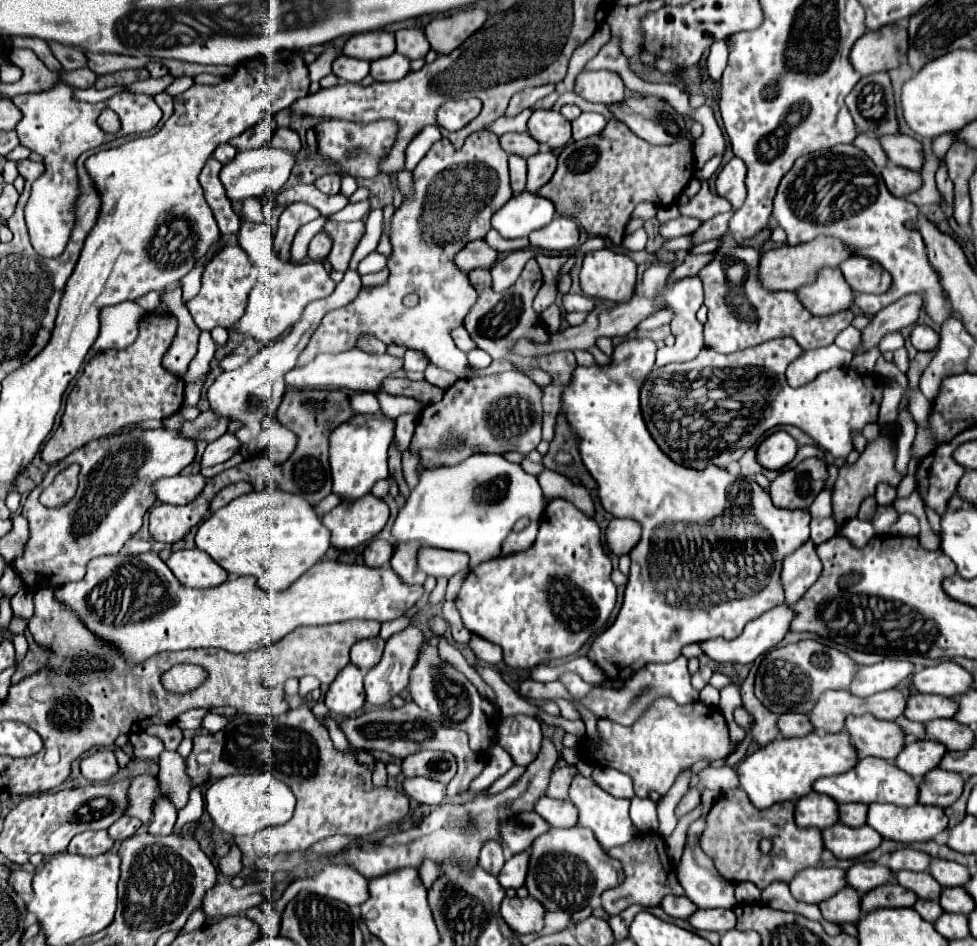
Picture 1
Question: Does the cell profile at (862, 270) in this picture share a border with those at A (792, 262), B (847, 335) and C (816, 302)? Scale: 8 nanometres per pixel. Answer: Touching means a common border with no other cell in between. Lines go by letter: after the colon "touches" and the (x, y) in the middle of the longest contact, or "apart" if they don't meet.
A: touches (844, 260)
B: apart
C: touches (845, 280)

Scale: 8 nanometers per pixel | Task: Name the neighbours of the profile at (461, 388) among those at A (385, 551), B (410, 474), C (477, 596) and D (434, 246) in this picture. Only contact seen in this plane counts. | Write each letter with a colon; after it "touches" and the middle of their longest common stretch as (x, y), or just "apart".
A: apart
B: touches (417, 455)
C: apart
D: touches (466, 378)

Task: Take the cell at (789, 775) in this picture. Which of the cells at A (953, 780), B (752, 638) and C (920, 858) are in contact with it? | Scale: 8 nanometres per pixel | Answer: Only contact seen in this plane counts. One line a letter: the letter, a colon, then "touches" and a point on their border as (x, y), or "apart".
A: apart
B: apart
C: apart

